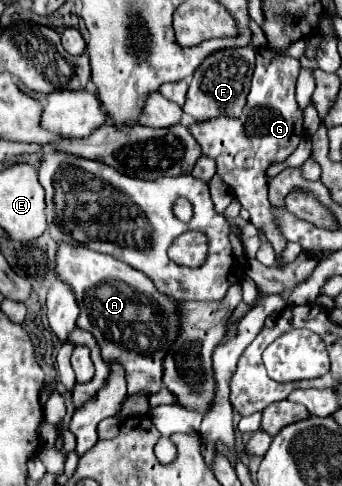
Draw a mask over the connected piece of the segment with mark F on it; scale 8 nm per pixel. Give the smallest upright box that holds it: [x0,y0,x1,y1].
[184,46,256,124]

